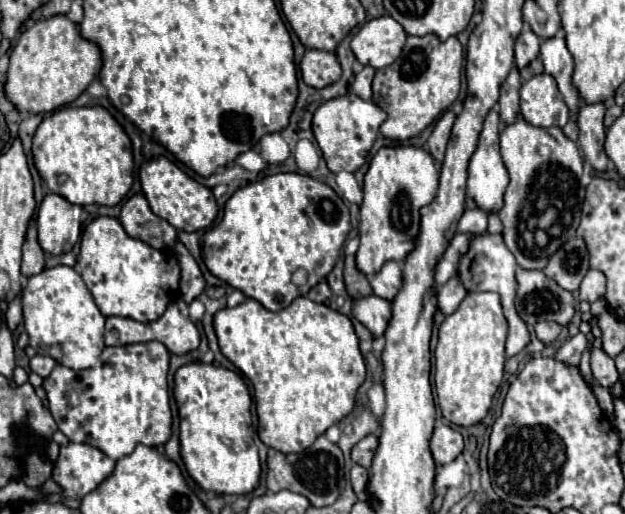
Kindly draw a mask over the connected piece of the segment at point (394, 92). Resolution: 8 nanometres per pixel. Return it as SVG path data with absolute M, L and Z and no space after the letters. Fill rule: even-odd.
M436 35L408 37L402 57L392 65L378 69L372 83L372 101L388 113L380 133L392 141L404 141L420 135L430 123L434 123L460 93L460 71L464 51L456 37L438 41Z

